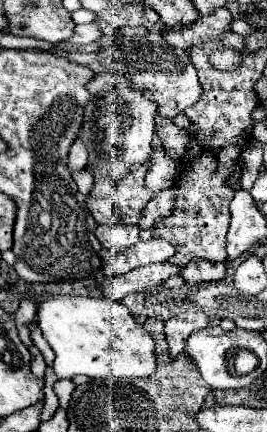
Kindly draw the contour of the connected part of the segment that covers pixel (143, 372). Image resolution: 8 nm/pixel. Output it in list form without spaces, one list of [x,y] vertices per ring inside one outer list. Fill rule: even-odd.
[[[51,295],[37,303],[37,325],[55,351],[53,369],[59,379],[71,379],[75,375],[125,379],[147,377],[155,371],[153,339],[143,327],[145,315],[135,319],[119,302],[81,295]]]

